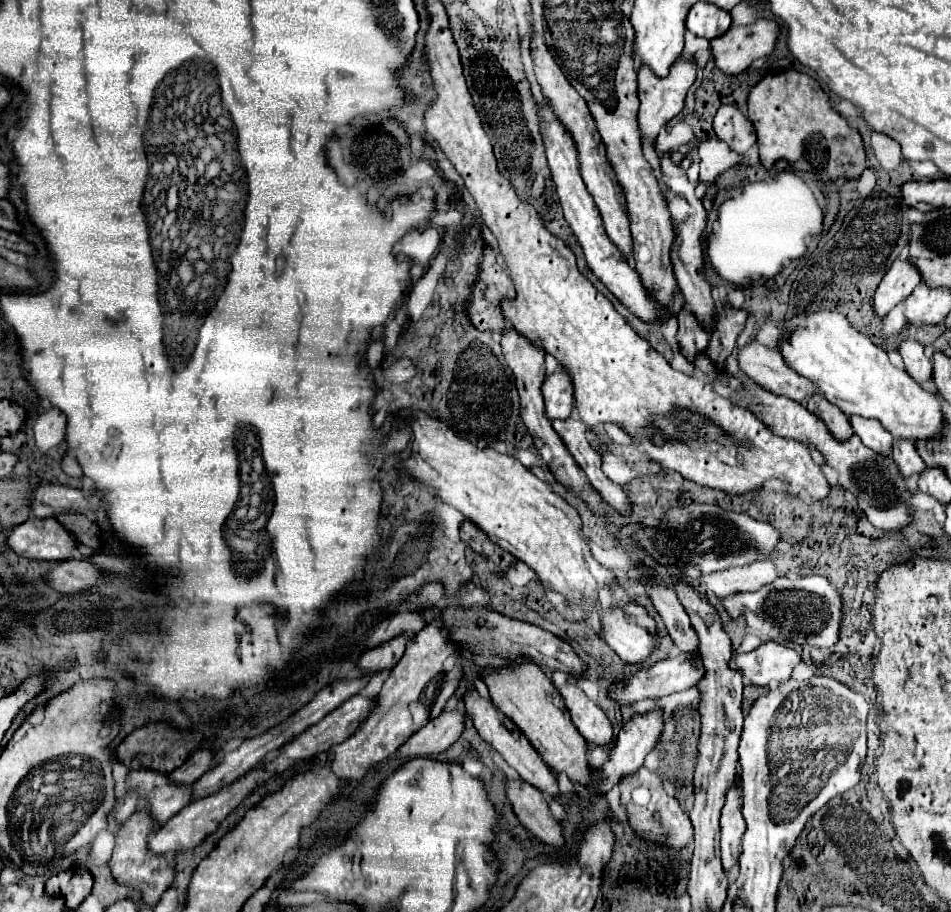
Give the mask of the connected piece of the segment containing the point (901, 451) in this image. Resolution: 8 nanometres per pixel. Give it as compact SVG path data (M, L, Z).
M894 439L892 455L894 455L894 461L898 463L898 469L902 469L902 475L906 475L906 477L918 475L926 467L926 463L918 455L918 451L910 439Z

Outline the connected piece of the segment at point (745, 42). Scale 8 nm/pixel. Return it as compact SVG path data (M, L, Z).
M758 19L750 25L732 25L724 35L712 39L714 61L728 73L738 75L750 67L752 61L774 51L780 27L776 21Z

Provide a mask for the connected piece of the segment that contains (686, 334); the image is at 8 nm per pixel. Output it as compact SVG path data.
M682 307L678 311L678 333L676 339L682 343L682 351L686 355L694 355L694 351L704 351L708 347L708 331L700 325L696 315Z

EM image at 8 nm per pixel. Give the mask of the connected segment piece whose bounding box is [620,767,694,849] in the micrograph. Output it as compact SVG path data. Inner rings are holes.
M642 767L636 775L630 775L626 777L622 783L620 783L620 793L622 793L622 805L626 807L626 815L628 815L628 821L630 825L636 829L638 837L640 839L646 839L650 843L658 843L658 845L664 845L664 847L670 847L670 849L682 849L686 845L692 843L694 839L694 831L692 831L692 821L688 819L688 815L680 809L678 801L674 797L670 797L664 787L662 787L662 779L654 773L650 773L646 767ZM636 787L646 787L650 791L650 801L646 805L634 805L630 793L636 789Z

